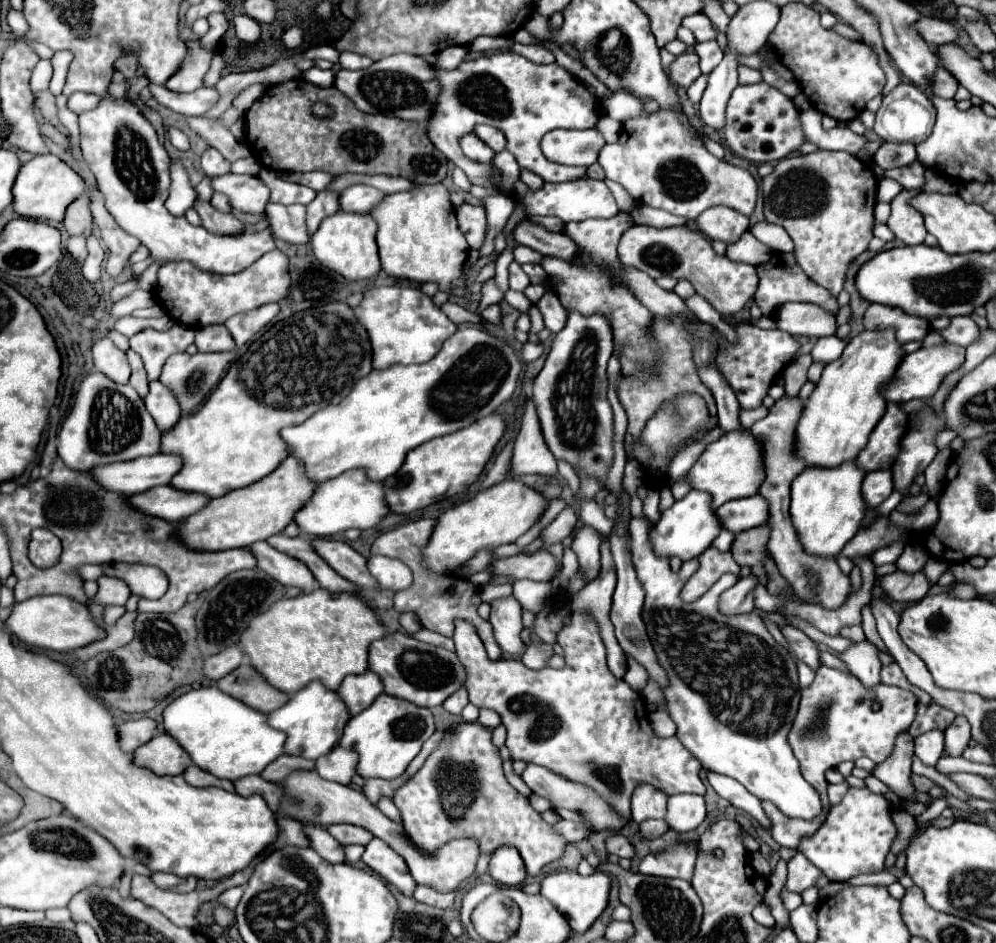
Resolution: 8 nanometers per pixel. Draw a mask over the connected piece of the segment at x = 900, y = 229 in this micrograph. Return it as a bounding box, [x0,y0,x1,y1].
[888,189,926,245]

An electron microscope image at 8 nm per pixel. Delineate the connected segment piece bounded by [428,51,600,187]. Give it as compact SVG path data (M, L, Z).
M502 51L476 61L464 61L454 71L436 69L436 73L442 83L442 93L434 105L434 115L428 121L428 137L456 167L462 167L474 185L492 187L488 181L492 165L468 161L458 145L458 137L472 132L476 125L492 125L500 129L508 139L506 149L516 157L518 165L538 173L544 181L574 181L586 175L586 167L552 163L540 149L540 139L546 131L590 129L600 119L598 101L564 67L558 63L536 65L512 51Z

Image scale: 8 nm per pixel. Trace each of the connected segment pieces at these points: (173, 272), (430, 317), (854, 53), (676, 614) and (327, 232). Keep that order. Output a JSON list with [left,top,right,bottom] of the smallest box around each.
[[158,249,290,327],[354,287,458,369],[768,3,886,123],[630,517,822,819],[310,209,380,281]]

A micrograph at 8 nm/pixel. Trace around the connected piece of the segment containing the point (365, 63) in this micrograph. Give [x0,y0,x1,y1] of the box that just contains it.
[340,53,370,71]

